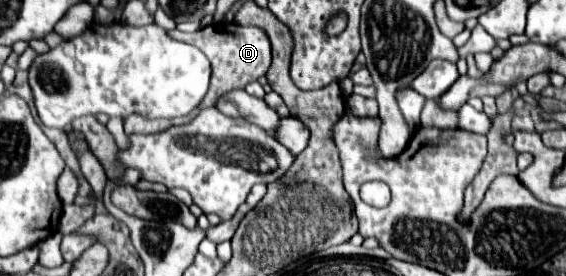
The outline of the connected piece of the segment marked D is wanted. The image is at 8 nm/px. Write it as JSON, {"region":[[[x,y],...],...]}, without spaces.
{"region":[[[213,23],[209,27],[203,27],[203,29],[195,31],[195,33],[181,33],[179,29],[173,29],[173,31],[167,31],[167,35],[177,39],[177,41],[185,41],[185,43],[191,43],[191,45],[199,47],[205,53],[205,57],[211,61],[211,69],[213,69],[211,85],[209,85],[207,95],[199,103],[199,107],[193,109],[197,113],[205,107],[215,105],[215,101],[223,93],[227,93],[231,89],[243,89],[247,83],[257,81],[269,69],[271,45],[269,45],[265,33],[257,27],[241,27],[241,25],[235,25],[235,23]]]}

